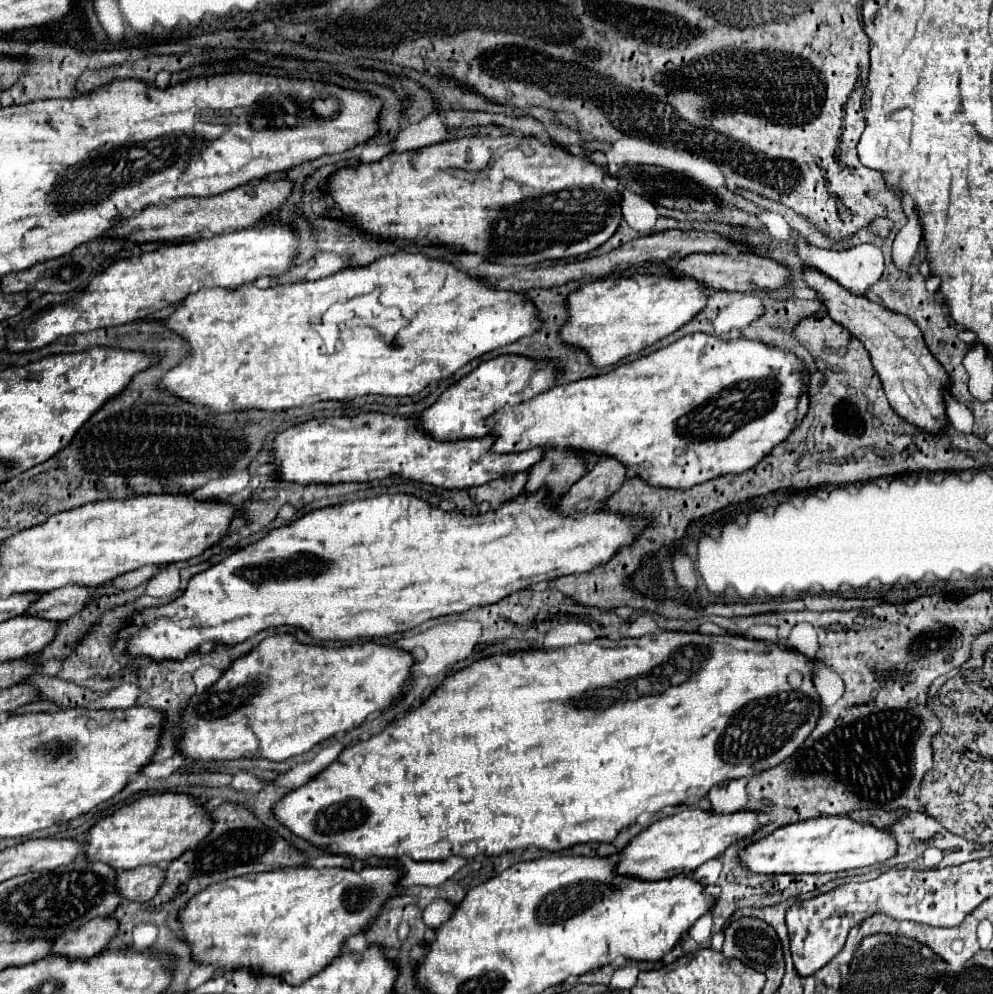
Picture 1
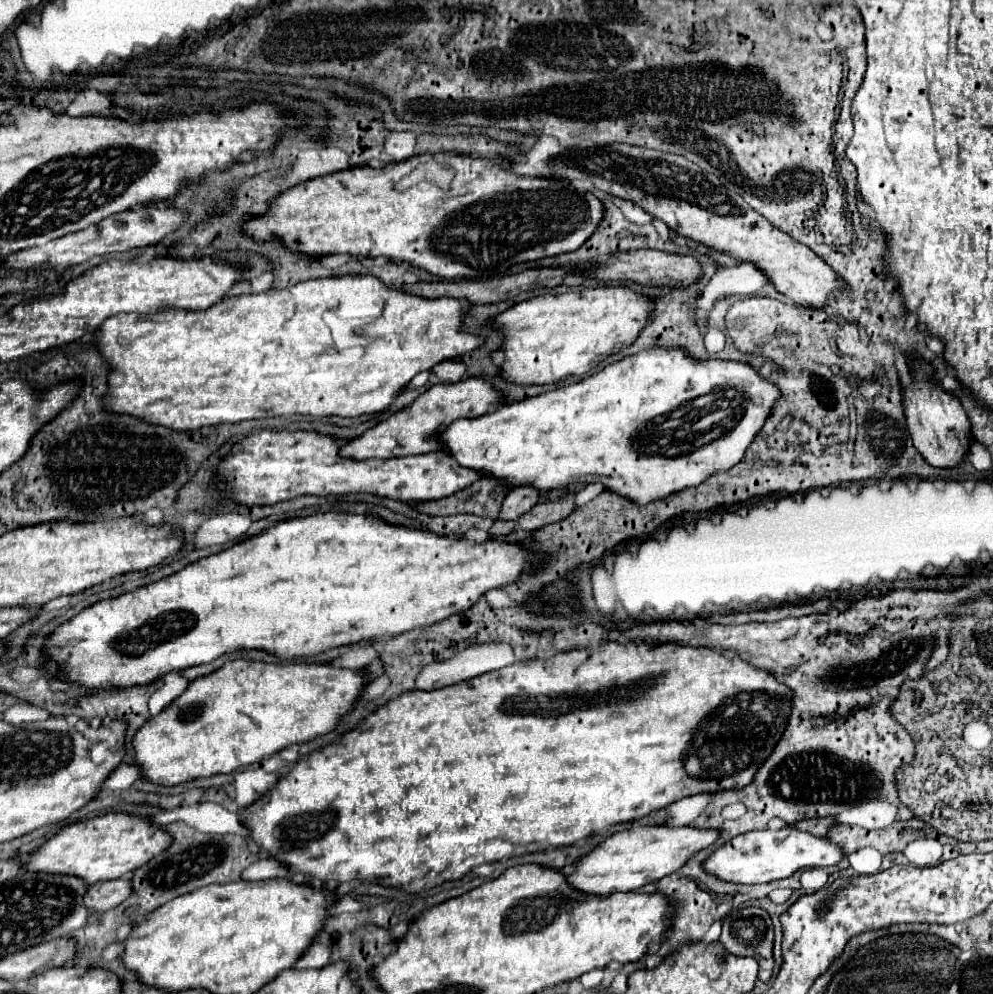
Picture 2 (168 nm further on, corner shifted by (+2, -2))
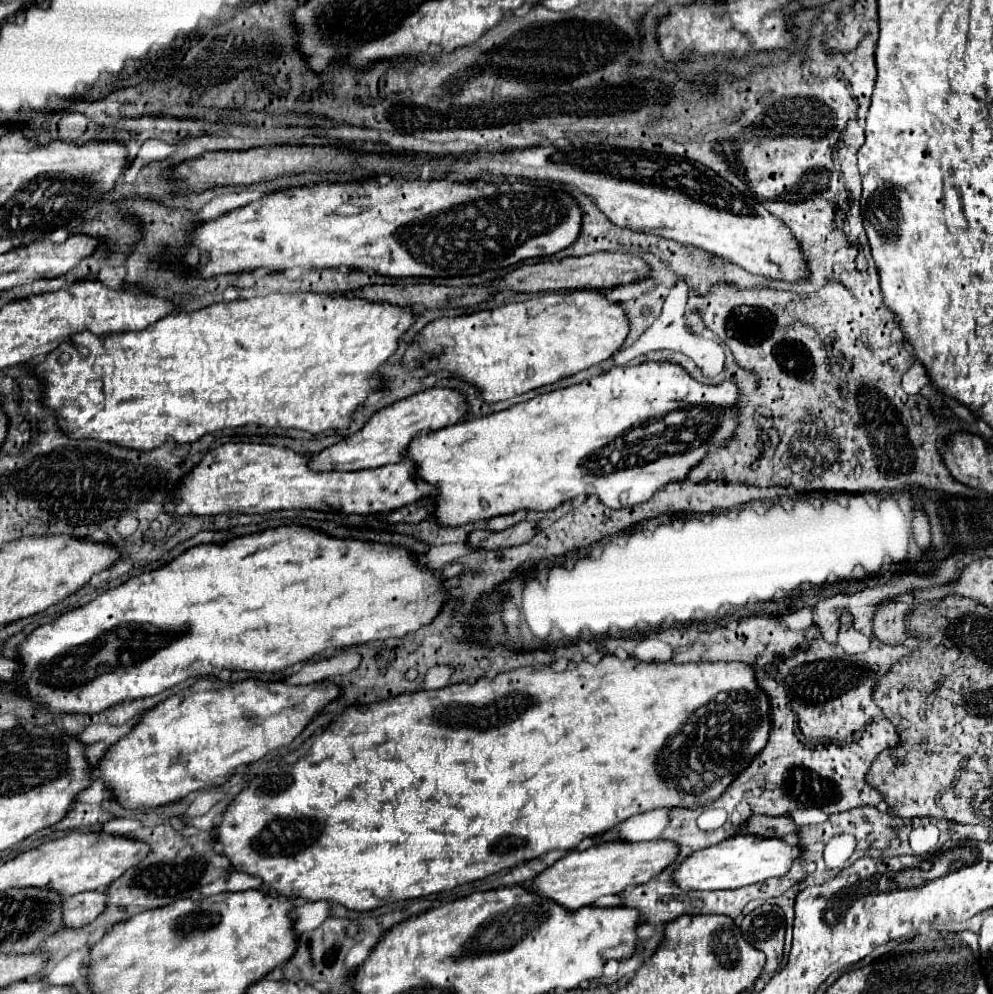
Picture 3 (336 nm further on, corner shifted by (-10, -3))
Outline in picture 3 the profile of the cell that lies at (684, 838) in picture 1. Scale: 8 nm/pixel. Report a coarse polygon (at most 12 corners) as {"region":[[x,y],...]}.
{"region":[[668,840],[568,852],[532,890],[566,908],[650,882],[676,862]]}

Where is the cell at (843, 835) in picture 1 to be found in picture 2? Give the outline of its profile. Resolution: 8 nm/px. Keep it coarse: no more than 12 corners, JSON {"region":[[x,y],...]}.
{"region":[[762,829],[702,863],[730,883],[770,883],[836,865],[826,837]]}

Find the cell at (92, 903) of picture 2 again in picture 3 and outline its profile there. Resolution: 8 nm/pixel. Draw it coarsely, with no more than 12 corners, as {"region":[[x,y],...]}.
{"region":[[80,892],[64,900],[66,928],[94,922],[106,892]]}

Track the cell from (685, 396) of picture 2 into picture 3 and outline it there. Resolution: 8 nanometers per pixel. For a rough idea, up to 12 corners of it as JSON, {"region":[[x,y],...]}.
{"region":[[646,360],[414,438],[434,522],[610,508],[736,438]]}

